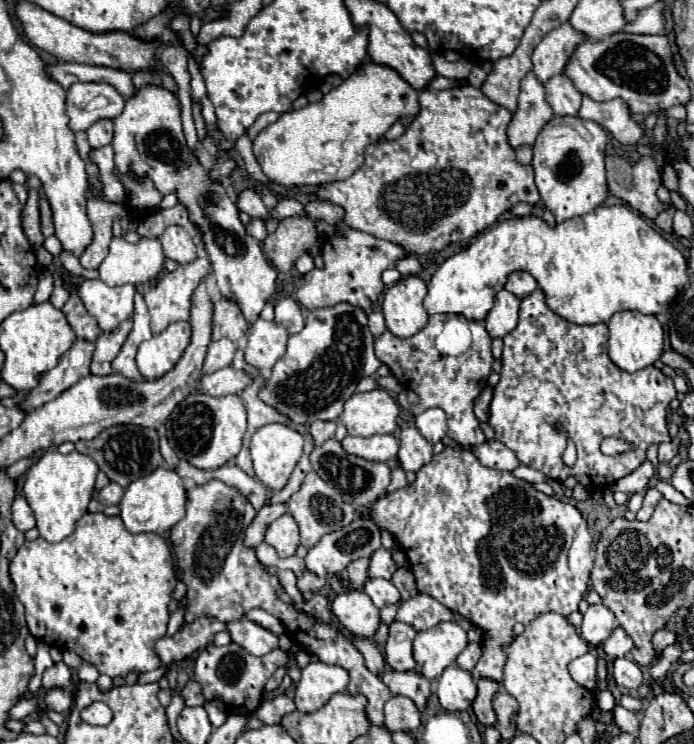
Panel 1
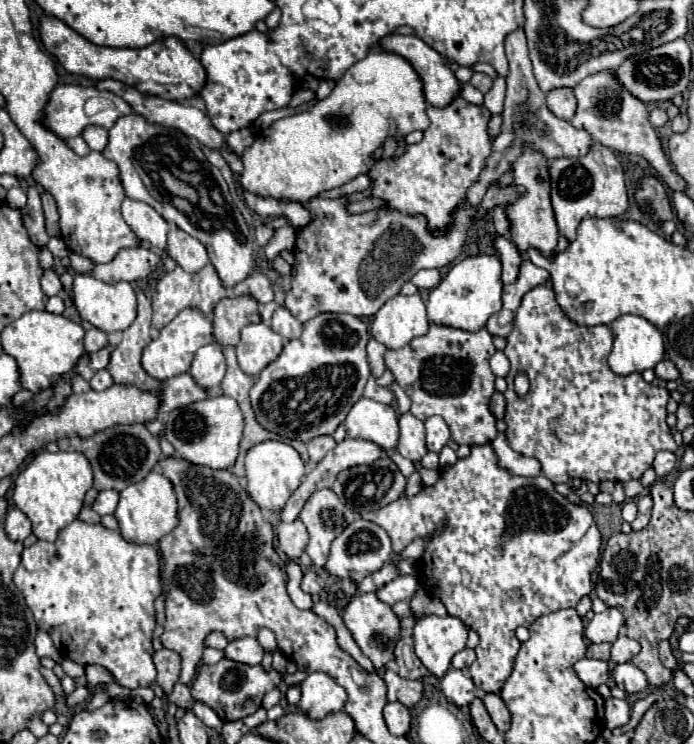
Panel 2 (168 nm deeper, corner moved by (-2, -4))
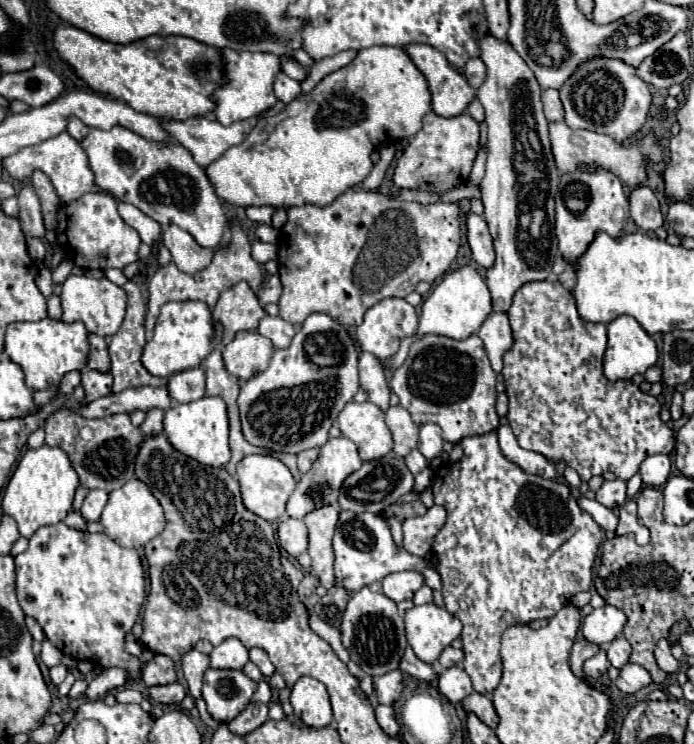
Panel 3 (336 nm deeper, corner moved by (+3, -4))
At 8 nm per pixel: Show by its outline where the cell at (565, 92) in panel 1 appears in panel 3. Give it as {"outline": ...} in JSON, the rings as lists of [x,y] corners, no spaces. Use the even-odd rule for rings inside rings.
{"outline":[[[547,89],[541,93],[541,99],[543,99],[547,121],[563,121],[563,103],[559,99],[559,91]]]}

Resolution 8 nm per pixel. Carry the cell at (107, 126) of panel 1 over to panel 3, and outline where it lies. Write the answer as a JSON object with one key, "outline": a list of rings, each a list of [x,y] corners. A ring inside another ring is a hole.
{"outline":[[[71,117],[71,119],[69,119],[69,125],[67,125],[67,131],[69,131],[71,137],[75,137],[77,141],[81,141],[81,139],[87,137],[87,133],[89,133],[91,129],[89,129],[81,119],[77,119],[77,117],[73,119],[73,117]]]}

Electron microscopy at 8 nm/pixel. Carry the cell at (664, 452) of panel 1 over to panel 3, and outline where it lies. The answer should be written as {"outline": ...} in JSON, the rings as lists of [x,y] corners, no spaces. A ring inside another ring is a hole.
{"outline":[[[651,455],[641,463],[639,475],[643,477],[645,485],[661,487],[669,479],[669,469],[671,469],[671,461],[667,455]]]}

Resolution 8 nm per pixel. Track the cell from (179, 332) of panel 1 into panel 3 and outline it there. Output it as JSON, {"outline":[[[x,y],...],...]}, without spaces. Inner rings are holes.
{"outline":[[[203,301],[167,303],[161,307],[161,315],[157,319],[153,339],[143,347],[141,363],[155,377],[171,377],[179,371],[199,367],[201,361],[219,343],[217,333],[222,331],[221,325],[213,321],[211,311]]]}

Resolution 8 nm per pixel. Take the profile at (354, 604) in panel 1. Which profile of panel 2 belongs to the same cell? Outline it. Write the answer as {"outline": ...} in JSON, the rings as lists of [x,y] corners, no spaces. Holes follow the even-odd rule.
{"outline":[[[358,593],[352,597],[348,607],[344,609],[344,625],[352,633],[354,641],[358,643],[360,651],[374,663],[376,669],[384,667],[386,663],[394,661],[394,647],[402,637],[400,617],[392,611],[392,607],[376,597],[376,593]]]}

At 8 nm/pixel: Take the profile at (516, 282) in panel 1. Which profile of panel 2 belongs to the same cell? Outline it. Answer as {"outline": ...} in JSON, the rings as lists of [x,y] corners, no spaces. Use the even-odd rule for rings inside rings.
{"outline":[[[494,235],[492,239],[492,245],[496,249],[496,255],[502,263],[502,283],[508,285],[508,283],[514,283],[516,281],[516,275],[518,275],[518,269],[520,269],[520,253],[516,251],[516,245],[512,241],[508,241],[506,237],[502,235]]]}

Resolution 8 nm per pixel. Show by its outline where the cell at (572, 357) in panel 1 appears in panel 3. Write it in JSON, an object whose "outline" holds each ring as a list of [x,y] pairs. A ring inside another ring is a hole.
{"outline":[[[533,281],[533,283],[525,283],[513,297],[513,305],[511,309],[507,311],[509,315],[509,323],[511,323],[511,333],[513,333],[513,345],[511,349],[503,355],[503,383],[507,387],[507,397],[509,397],[509,413],[507,413],[507,421],[509,421],[509,427],[513,429],[519,445],[523,449],[531,449],[535,453],[541,453],[543,457],[547,457],[551,463],[559,463],[563,461],[567,467],[573,467],[579,477],[583,481],[589,481],[593,475],[603,475],[607,471],[615,473],[617,479],[623,479],[623,481],[629,481],[637,471],[639,471],[639,465],[649,457],[649,455],[655,455],[655,453],[671,453],[675,449],[675,435],[673,431],[669,429],[667,423],[663,423],[659,419],[659,401],[641,391],[633,381],[609,381],[605,375],[603,375],[603,353],[605,353],[605,347],[607,347],[607,327],[603,323],[587,323],[579,317],[577,309],[575,309],[575,299],[571,295],[569,289],[565,289],[559,281]]]}

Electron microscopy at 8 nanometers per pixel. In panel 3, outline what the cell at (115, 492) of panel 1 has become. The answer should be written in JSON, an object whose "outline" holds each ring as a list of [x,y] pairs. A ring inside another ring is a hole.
{"outline":[[[93,489],[93,491],[89,491],[89,495],[83,501],[81,515],[85,517],[85,521],[99,521],[105,505],[107,505],[107,493]]]}

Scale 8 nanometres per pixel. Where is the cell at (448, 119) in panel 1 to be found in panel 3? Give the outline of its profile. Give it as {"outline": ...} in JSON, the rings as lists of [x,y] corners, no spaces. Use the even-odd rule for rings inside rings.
{"outline":[[[433,111],[423,117],[423,129],[409,139],[407,151],[397,159],[393,183],[399,189],[447,193],[465,183],[479,145],[479,123],[465,111],[457,117],[439,117]]]}

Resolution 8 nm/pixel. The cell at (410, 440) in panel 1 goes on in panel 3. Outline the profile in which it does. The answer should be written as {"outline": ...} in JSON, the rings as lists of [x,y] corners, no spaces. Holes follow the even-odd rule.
{"outline":[[[401,405],[389,407],[389,411],[385,413],[385,423],[393,433],[393,441],[395,441],[393,453],[397,457],[405,457],[409,451],[417,449],[417,445],[419,445],[419,425],[413,423],[407,409],[403,409]]]}

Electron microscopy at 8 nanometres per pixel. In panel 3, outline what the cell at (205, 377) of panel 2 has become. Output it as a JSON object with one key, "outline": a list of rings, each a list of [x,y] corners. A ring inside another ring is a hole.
{"outline":[[[203,367],[179,371],[169,379],[169,395],[177,403],[189,403],[201,399],[205,395],[205,379],[207,377]]]}

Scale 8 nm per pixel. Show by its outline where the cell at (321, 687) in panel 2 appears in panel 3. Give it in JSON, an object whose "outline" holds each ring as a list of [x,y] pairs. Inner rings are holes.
{"outline":[[[301,677],[291,689],[293,713],[309,727],[327,727],[333,721],[333,709],[325,685],[313,677]]]}

